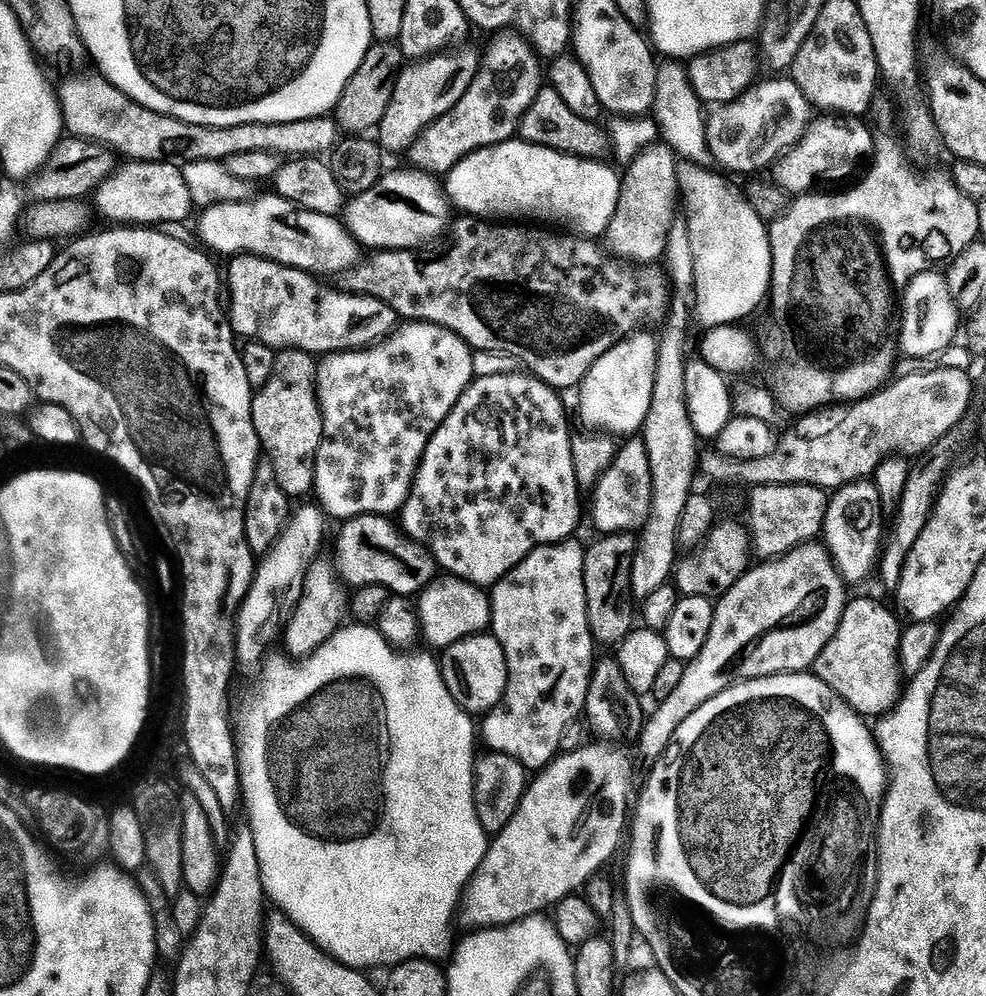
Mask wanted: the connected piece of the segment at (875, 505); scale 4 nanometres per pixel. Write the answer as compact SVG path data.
M857 480L840 487L829 497L822 538L845 583L860 582L871 574L873 568L875 570L882 550L882 523L879 491L871 481Z

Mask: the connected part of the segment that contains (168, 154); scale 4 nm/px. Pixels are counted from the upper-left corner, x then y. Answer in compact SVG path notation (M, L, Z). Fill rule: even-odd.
M80 76L58 88L64 114L64 127L70 133L96 144L105 144L121 152L129 161L154 163L167 161L176 155L180 162L226 162L234 154L271 152L281 158L320 158L331 153L342 136L342 129L331 115L315 116L298 122L246 122L242 126L211 128L191 124L173 116L163 116L134 102L104 76Z

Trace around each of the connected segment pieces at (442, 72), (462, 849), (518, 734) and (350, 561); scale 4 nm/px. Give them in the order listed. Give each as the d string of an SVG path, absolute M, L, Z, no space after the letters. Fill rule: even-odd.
M460 48L452 54L446 52L402 68L399 80L395 84L394 97L383 115L380 127L376 130L381 147L388 150L408 138L415 139L429 124L455 107L473 82L477 81L481 59L481 51Z
M352 626L356 628L341 627L327 642L320 647L317 652L307 657L306 662L280 664L277 668L272 668L268 673L263 673L264 685L260 688L260 704L252 704L248 708L248 713L244 716L244 721L238 728L238 751L240 765L240 786L242 789L242 800L248 804L247 823L251 825L252 837L256 843L257 858L261 868L261 878L265 893L279 905L277 906L285 916L297 925L320 948L328 952L333 959L344 964L346 967L369 970L368 968L380 968L383 964L396 966L401 961L407 960L430 960L444 962L453 955L454 939L452 940L452 919L457 919L458 909L462 904L462 897L472 880L476 876L476 871L480 869L480 864L484 861L484 855L488 853L490 837L482 830L482 822L478 822L476 813L476 803L474 802L474 755L472 751L478 744L478 728L472 725L473 717L460 708L455 698L451 696L447 688L447 682L441 672L441 665L436 660L432 661L428 656L403 656L403 651L397 650L389 643L387 637L372 626Z
M569 538L561 544L545 544L542 548L536 548L525 558L522 563L512 569L507 576L501 578L491 589L490 599L492 602L492 622L490 625L491 635L495 636L502 650L505 651L506 666L508 667L508 685L505 687L503 701L496 705L492 711L483 717L482 740L488 743L487 747L494 752L501 752L510 758L514 758L525 770L539 770L548 767L556 759L561 751L560 743L568 732L568 727L582 716L587 706L587 690L590 688L593 665L598 660L596 654L597 641L590 630L588 621L588 607L586 606L586 582L584 581L584 553L585 545L579 544L579 539Z
M353 515L352 519L343 521L339 525L341 528L336 546L336 562L342 568L341 579L346 582L350 580L355 589L380 583L397 597L412 598L437 579L438 565L423 543L408 544L409 537L391 522L388 516L378 515Z

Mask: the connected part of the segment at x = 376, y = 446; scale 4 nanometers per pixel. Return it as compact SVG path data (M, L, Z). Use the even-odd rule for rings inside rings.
M408 322L377 345L325 357L318 364L320 408L328 408L328 424L344 432L340 448L368 448L364 460L396 460L396 468L388 468L396 476L384 476L384 488L380 480L368 484L368 496L384 492L384 511L395 515L408 501L429 438L475 379L474 352L442 325Z

